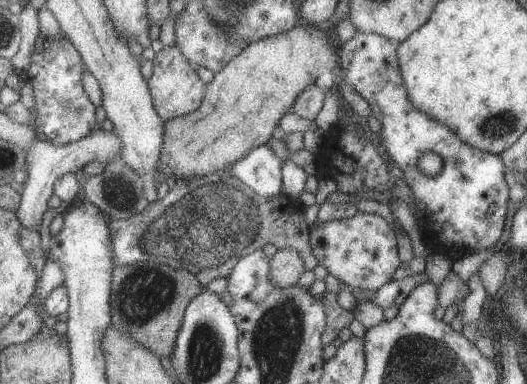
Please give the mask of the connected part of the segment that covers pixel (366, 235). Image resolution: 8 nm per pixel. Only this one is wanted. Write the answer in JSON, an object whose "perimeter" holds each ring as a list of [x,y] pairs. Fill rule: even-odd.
{"perimeter":[[[357,212],[353,217],[328,221],[320,224],[315,222],[310,225],[310,241],[314,256],[328,273],[339,278],[351,288],[377,291],[386,283],[392,280],[393,274],[400,265],[400,255],[398,254],[399,233],[401,225],[393,221],[393,225],[386,221],[383,216]]]}

